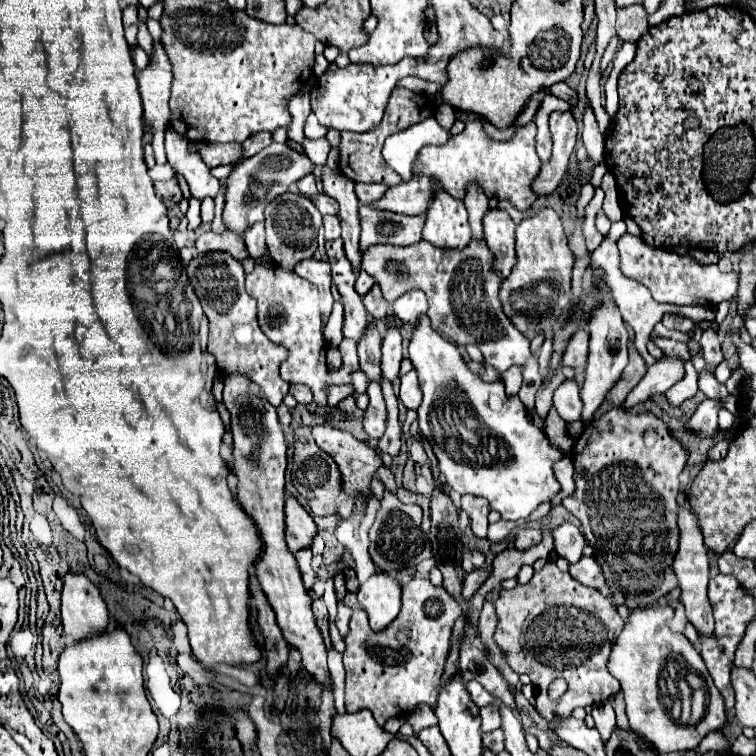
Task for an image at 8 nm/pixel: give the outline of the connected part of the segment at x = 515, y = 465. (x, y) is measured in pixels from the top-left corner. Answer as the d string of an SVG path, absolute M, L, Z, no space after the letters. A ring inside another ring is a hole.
M428 316L416 324L408 352L418 372L422 390L418 424L422 434L432 444L432 450L440 464L440 474L452 490L458 494L484 496L490 508L500 512L504 520L528 518L540 504L550 502L560 492L560 486L562 492L550 502L552 506L560 504L562 496L574 490L572 458L566 456L566 452L560 448L552 446L544 430L528 422L526 406L518 396L508 396L502 382L488 384L472 374L466 368L458 348L430 328ZM460 406L466 406L464 410L468 412L472 410L476 420L466 420L462 414L460 420L464 430L446 436L446 444L436 442L430 420L444 420L446 408L452 408L456 412ZM564 456L566 460L562 460ZM558 460L560 464L556 466L554 476L554 464Z

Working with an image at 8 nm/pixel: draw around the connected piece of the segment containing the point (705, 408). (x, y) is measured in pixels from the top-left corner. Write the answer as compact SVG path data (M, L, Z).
M704 400L698 410L692 414L692 418L688 420L686 428L700 436L700 438L714 438L716 432L718 432L718 408L720 404L716 400Z

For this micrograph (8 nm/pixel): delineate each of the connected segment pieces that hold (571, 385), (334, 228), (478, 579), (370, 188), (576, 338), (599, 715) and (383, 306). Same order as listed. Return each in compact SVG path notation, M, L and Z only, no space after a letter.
M564 380L556 392L554 392L554 408L560 418L566 422L576 422L580 420L580 410L582 410L582 398L576 380Z
M324 216L324 232L326 240L340 238L340 220L336 216Z
M474 570L470 574L464 576L464 582L462 582L462 598L464 600L470 600L474 596L474 592L478 590L478 586L488 578L488 574L484 570Z
M356 184L358 200L378 200L388 190L386 184Z
M576 330L572 338L566 344L566 350L562 354L562 366L580 368L586 364L586 352L588 352L588 332Z
M602 702L598 706L592 708L592 718L596 722L596 730L600 732L602 740L606 742L610 738L610 732L614 730L616 726L616 720L614 720L614 710L610 706L610 702Z
M374 284L372 290L364 296L364 306L366 306L368 314L370 314L376 322L382 322L382 320L386 318L386 314L388 314L388 304L386 304L386 300L382 298L382 290L380 290L378 284Z

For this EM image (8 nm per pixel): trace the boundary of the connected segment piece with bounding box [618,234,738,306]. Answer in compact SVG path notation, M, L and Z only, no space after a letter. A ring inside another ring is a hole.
M624 234L618 240L618 250L620 250L622 274L648 286L648 290L652 292L652 296L658 302L670 302L670 304L678 304L678 306L686 306L686 304L716 306L722 300L730 300L738 290L736 274L724 274L718 270L716 264L704 266L704 264L692 260L688 254L680 256L674 252L654 248L648 242L644 242L642 238L636 238L632 234Z

